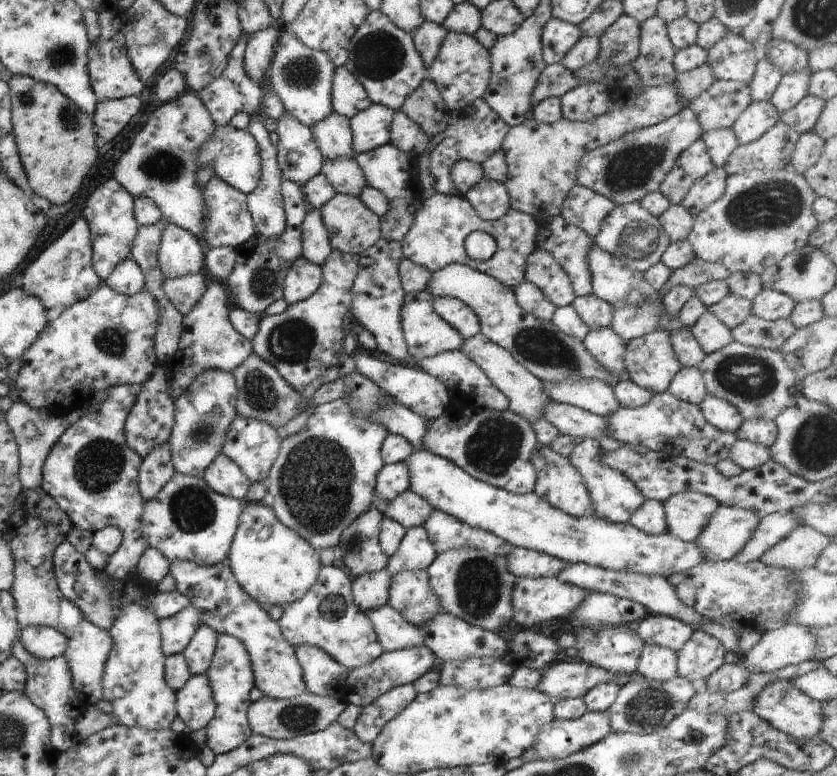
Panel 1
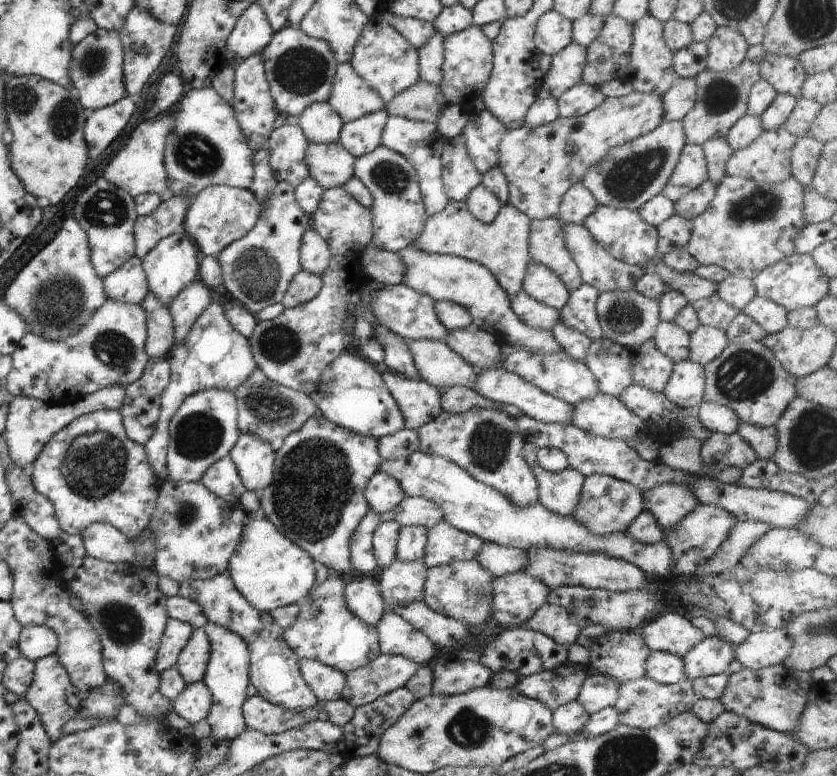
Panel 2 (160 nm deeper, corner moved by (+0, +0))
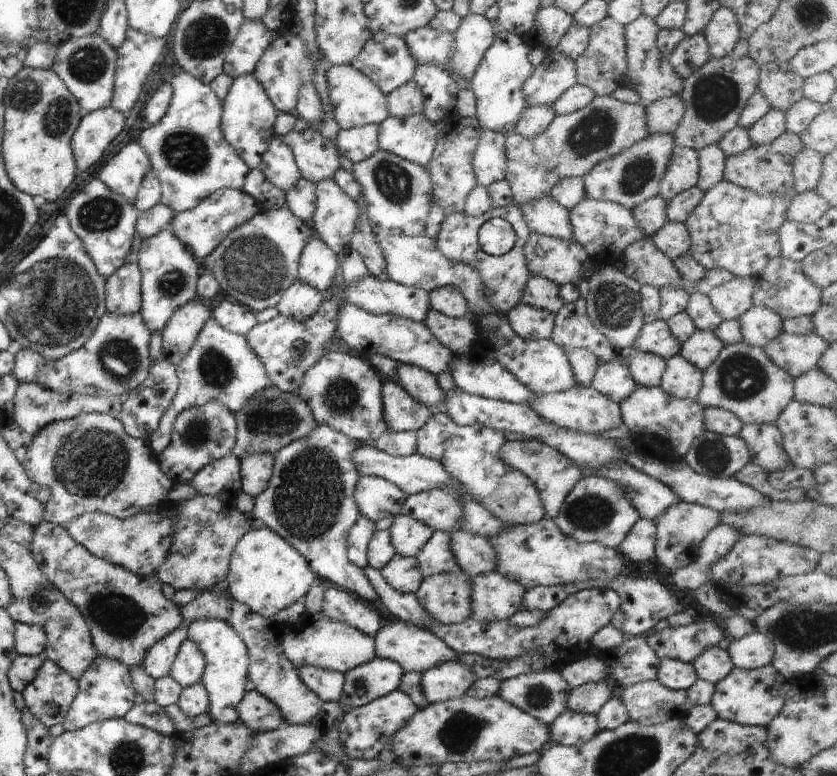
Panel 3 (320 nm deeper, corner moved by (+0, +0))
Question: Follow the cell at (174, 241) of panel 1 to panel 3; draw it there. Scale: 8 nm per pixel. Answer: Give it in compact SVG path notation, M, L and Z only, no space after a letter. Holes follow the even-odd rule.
M169 230L159 231L143 239L136 255L141 283L138 313L150 333L160 333L178 308L190 301L198 300L197 265L191 259L191 252L183 247Z

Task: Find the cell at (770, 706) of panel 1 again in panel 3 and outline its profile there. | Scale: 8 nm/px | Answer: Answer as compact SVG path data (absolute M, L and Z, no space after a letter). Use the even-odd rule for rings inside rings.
M767 665L758 669L745 670L733 667L727 676L714 684L710 698L711 708L720 719L725 719L740 725L767 726L779 712L785 698L788 683L778 675L776 670Z

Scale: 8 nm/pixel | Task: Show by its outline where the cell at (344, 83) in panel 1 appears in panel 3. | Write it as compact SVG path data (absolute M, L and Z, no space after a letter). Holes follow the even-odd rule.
M350 64L330 65L325 71L328 99L332 113L341 130L365 125L377 125L389 114L384 95L363 73L355 70Z

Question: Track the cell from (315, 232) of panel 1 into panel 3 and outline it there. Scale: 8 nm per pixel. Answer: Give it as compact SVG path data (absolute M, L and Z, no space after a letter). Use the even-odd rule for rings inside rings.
M311 236L301 251L295 281L312 286L325 295L338 269L335 253L319 238Z

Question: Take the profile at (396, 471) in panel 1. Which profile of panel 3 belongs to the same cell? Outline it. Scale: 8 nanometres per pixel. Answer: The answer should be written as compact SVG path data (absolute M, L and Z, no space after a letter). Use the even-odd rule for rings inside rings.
M359 475L352 488L352 499L360 515L371 522L400 512L406 494L379 477Z

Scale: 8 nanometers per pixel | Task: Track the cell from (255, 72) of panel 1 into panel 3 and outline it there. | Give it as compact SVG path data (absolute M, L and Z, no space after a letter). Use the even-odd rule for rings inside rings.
M252 73L232 80L231 86L222 100L220 131L223 138L250 169L258 168L262 159L261 155L266 151L267 143L277 136L272 129L277 114L279 111L265 96L265 92L253 78Z

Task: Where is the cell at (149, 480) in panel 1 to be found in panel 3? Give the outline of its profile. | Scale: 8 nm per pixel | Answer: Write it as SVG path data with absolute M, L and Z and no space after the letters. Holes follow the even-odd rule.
M211 318L203 323L188 353L183 355L174 369L178 380L176 393L148 438L148 446L155 456L169 444L172 424L178 412L215 401L235 414L251 396L272 386L264 366L249 348L244 335L223 330Z

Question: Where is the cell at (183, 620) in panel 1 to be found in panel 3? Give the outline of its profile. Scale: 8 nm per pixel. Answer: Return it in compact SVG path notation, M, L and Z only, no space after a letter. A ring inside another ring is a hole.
M186 624L152 644L140 662L147 676L158 679L168 674L179 645L186 639Z

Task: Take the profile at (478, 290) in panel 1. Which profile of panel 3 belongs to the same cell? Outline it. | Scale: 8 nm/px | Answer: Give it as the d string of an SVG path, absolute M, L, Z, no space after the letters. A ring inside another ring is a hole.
M372 236L380 248L386 265L385 272L390 281L397 284L423 289L425 292L441 287L455 287L459 294L466 300L469 314L483 315L485 313L497 313L492 304L484 296L484 283L480 279L479 273L469 265L448 261L436 247L434 238L419 236L393 236L380 237Z

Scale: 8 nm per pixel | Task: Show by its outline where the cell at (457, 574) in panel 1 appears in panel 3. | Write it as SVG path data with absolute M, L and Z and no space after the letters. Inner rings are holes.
M460 572L456 577L439 573L424 578L414 592L423 610L438 623L460 623L468 618L470 609L469 576Z

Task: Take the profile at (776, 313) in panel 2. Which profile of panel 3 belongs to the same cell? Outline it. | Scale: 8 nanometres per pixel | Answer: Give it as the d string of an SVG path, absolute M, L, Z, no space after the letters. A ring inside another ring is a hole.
M752 306L739 316L741 342L757 348L763 348L782 332L782 320L764 306Z

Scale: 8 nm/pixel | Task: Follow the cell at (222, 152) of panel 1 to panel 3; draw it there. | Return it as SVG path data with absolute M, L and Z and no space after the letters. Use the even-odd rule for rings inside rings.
M185 71L172 74L167 83L172 90L167 110L157 124L142 130L137 140L149 159L151 172L159 181L159 203L178 213L195 207L213 191L241 191L250 168L220 131L222 101L217 100L208 85Z

